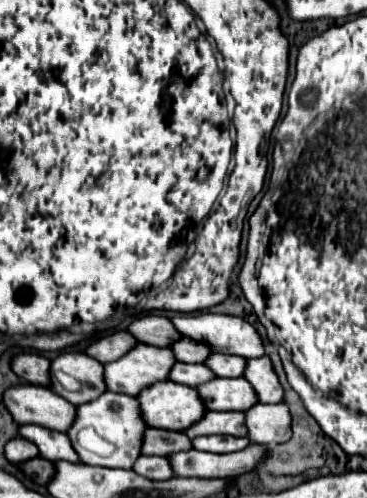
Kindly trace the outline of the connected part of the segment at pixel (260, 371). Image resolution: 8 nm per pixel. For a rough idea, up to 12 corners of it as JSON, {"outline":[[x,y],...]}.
{"outline":[[269,357],[249,359],[245,379],[259,403],[283,401]]}

